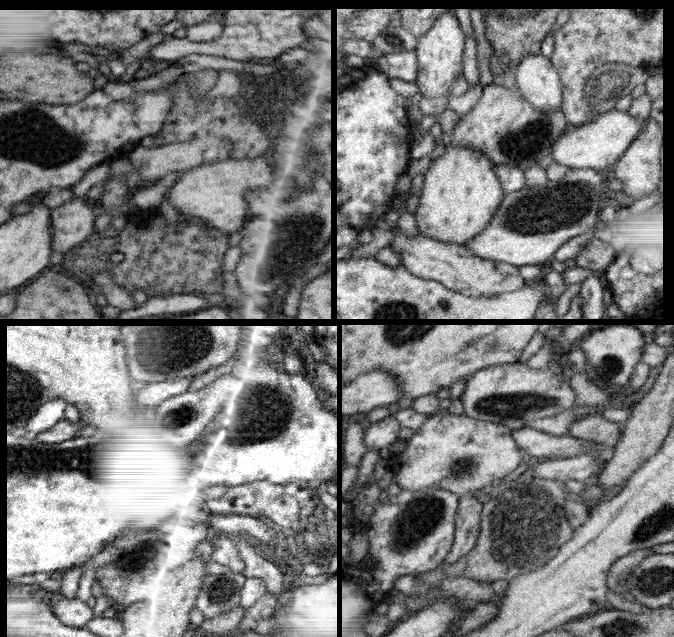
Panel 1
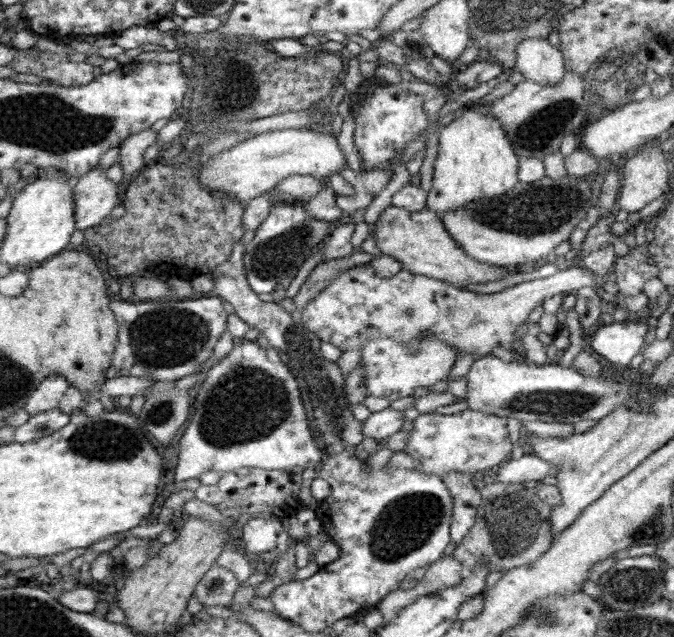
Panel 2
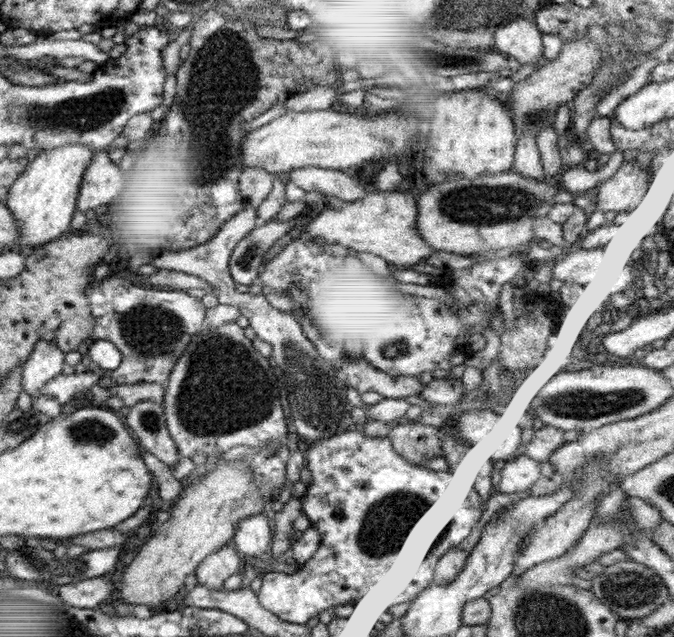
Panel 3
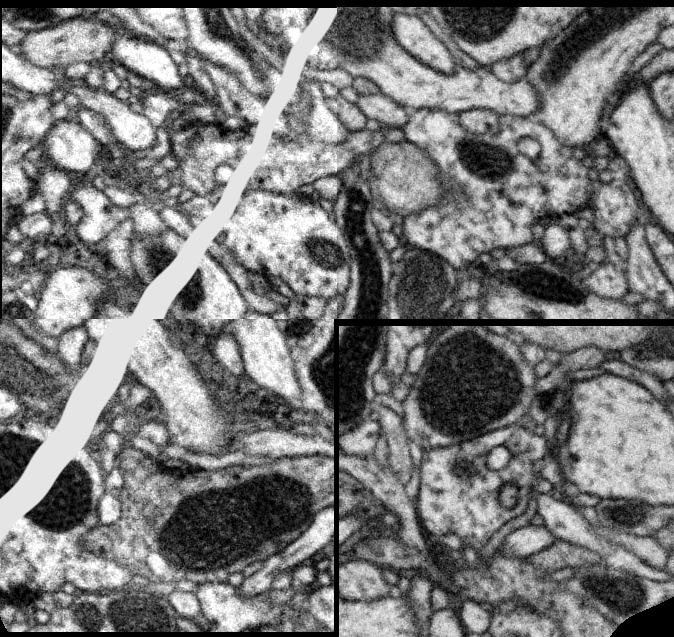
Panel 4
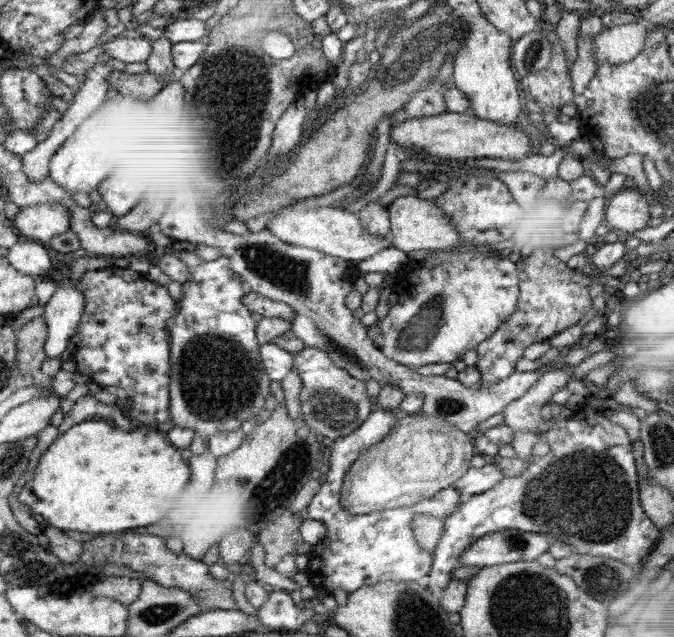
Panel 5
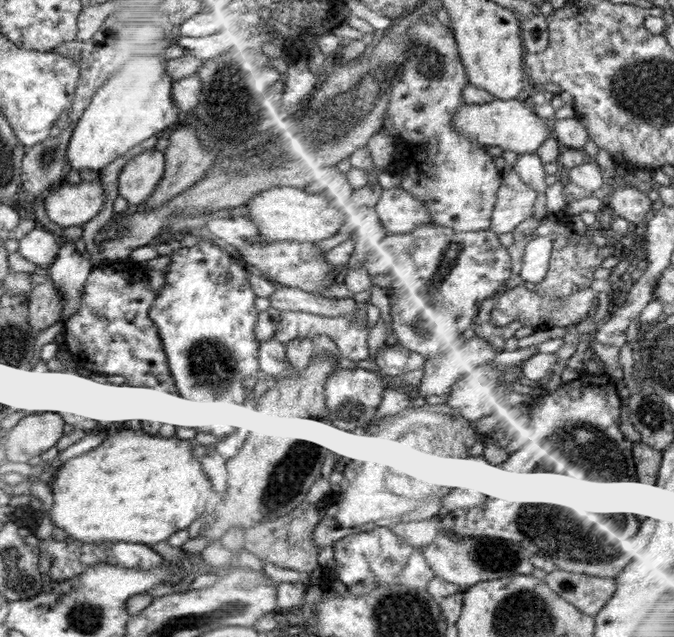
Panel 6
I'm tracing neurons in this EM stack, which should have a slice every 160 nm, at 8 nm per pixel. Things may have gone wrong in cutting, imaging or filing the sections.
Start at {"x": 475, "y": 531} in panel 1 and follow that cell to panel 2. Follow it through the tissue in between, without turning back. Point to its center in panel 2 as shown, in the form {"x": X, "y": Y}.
{"x": 468, "y": 498}

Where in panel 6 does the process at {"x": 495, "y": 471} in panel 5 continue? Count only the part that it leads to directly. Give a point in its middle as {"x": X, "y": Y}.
{"x": 467, "y": 495}

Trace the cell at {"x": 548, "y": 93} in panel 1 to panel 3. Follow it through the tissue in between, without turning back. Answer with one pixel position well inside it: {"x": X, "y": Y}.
{"x": 522, "y": 40}

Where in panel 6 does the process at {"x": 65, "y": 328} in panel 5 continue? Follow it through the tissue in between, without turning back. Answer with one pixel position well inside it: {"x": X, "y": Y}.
{"x": 71, "y": 270}

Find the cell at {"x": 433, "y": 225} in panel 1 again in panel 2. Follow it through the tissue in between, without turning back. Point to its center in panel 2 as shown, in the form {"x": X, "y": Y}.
{"x": 476, "y": 160}

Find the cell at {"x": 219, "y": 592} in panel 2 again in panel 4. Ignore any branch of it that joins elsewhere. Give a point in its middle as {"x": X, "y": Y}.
{"x": 608, "y": 280}

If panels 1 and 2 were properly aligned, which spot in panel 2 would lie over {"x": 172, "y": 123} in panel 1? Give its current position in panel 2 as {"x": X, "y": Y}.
{"x": 180, "y": 109}

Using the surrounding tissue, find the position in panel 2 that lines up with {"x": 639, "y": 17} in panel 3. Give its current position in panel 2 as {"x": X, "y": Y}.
{"x": 644, "y": 20}

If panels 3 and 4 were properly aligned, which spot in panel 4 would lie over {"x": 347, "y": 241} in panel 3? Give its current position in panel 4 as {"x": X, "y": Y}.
{"x": 271, "y": 341}

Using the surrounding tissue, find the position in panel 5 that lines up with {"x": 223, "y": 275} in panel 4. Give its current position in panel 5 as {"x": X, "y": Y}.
{"x": 453, "y": 249}

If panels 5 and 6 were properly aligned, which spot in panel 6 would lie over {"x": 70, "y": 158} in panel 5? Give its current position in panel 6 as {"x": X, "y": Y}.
{"x": 76, "y": 150}

